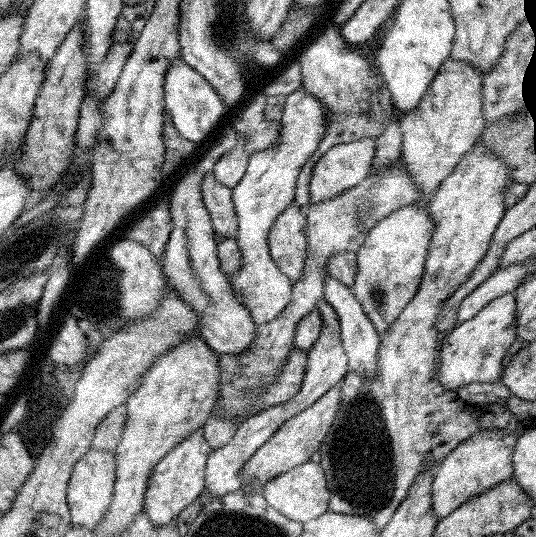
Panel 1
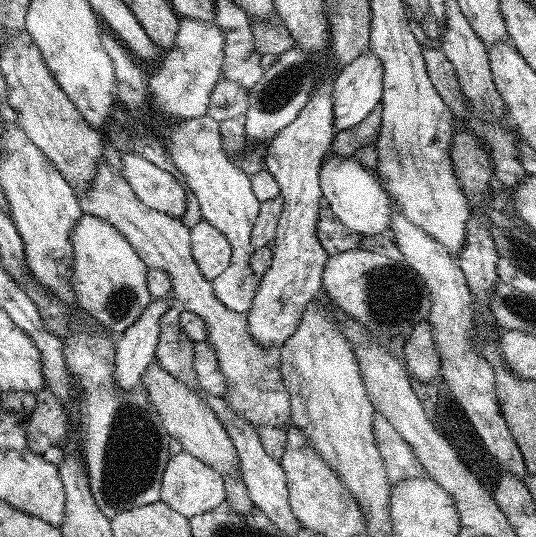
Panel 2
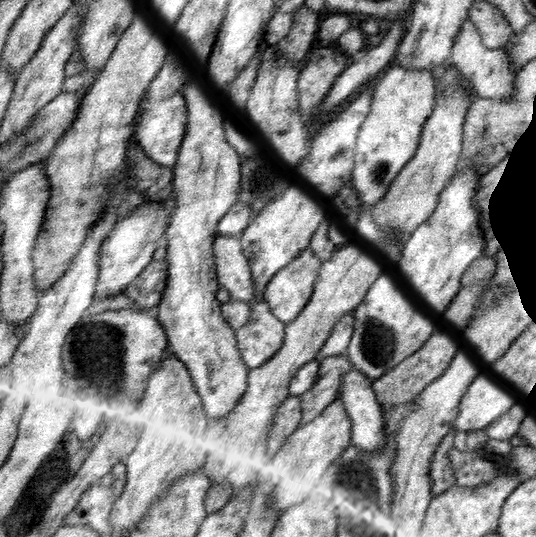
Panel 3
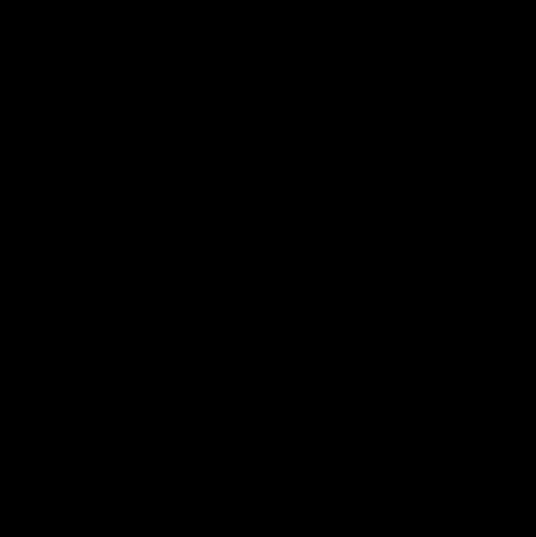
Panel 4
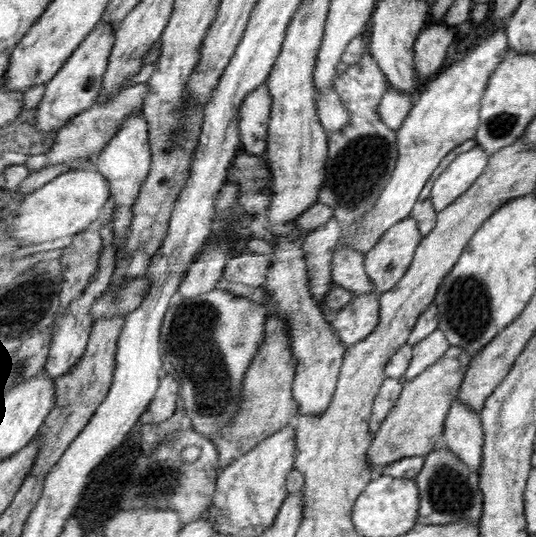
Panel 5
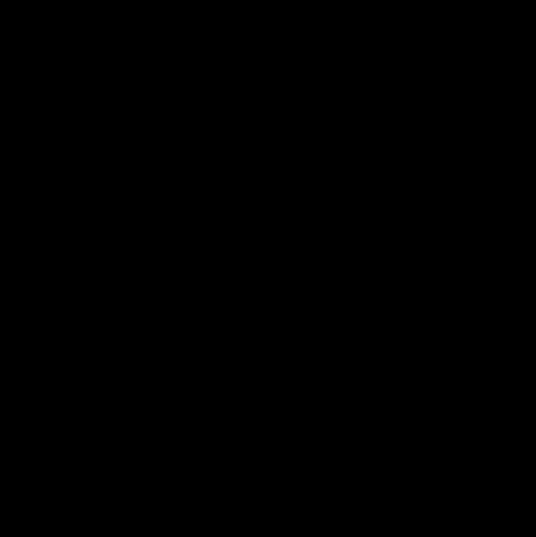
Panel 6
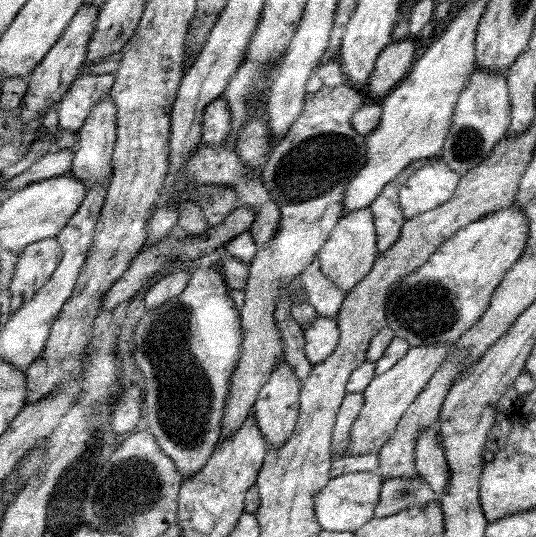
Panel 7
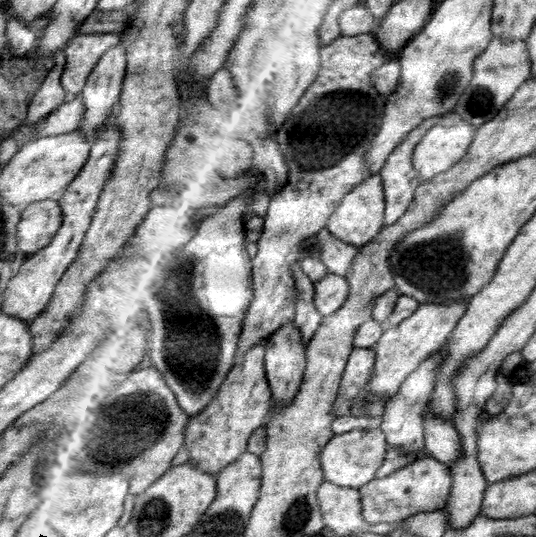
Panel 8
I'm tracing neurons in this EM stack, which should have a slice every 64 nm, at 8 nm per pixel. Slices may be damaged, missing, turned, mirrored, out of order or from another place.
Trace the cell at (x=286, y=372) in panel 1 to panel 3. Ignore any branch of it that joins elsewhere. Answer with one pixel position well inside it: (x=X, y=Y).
(x=289, y=417)

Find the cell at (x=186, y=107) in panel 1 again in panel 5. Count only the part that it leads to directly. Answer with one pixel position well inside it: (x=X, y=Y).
(x=256, y=112)

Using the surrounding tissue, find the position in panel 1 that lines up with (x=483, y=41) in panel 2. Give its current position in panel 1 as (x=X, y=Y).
(x=54, y=42)

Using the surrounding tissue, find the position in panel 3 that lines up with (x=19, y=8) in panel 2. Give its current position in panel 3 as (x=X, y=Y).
(x=442, y=91)

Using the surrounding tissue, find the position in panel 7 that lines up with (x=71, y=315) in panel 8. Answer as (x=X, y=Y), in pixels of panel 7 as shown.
(x=69, y=353)

